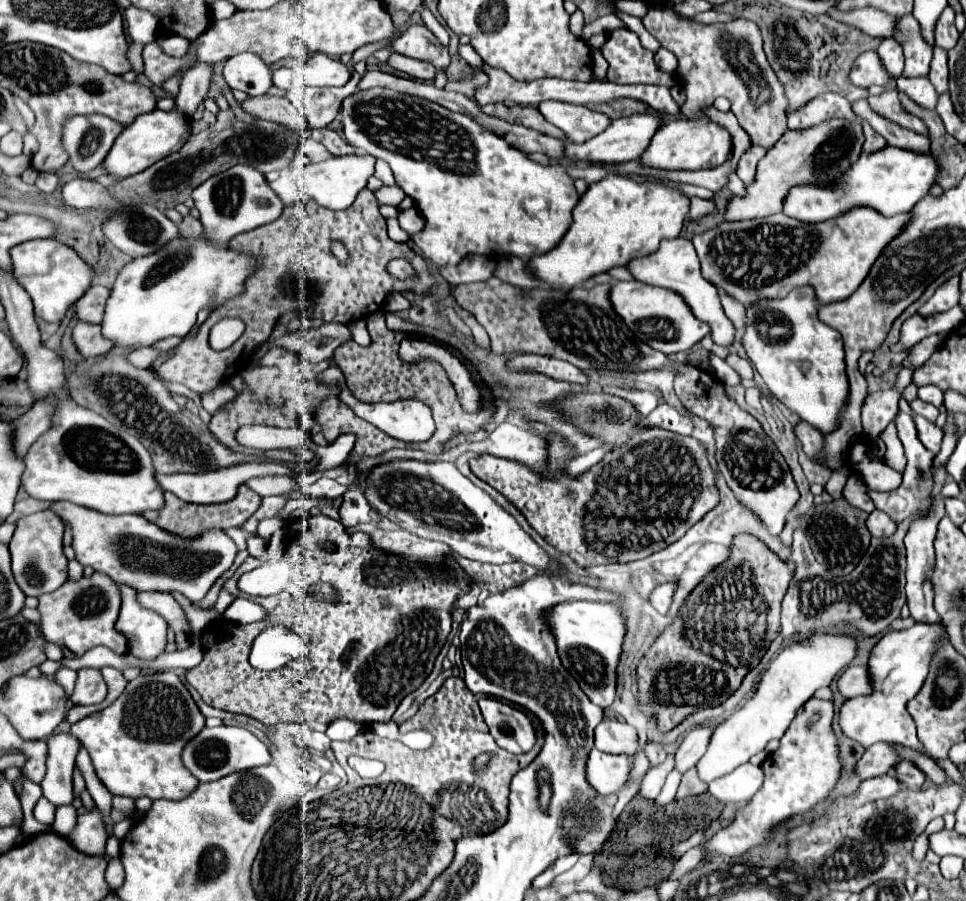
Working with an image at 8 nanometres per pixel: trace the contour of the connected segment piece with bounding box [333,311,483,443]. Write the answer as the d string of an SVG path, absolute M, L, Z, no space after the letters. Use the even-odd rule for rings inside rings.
M381 311L373 313L367 319L367 329L371 335L371 345L369 347L359 347L355 341L347 341L341 345L333 359L337 367L345 373L349 389L363 401L399 401L399 399L419 399L423 401L431 411L435 425L439 427L431 439L445 439L441 443L447 443L451 437L457 433L475 433L483 427L467 427L467 411L461 407L457 401L457 393L453 389L453 383L449 381L447 373L437 365L437 361L419 361L413 365L405 365L399 357L399 343L401 343L401 333L399 331L389 331L385 325L385 315Z

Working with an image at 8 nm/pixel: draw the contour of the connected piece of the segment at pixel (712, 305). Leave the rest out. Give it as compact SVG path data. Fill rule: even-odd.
M683 237L665 239L665 241L661 241L661 247L655 253L649 253L645 257L637 257L637 259L629 261L627 269L631 271L631 275L637 281L643 281L643 283L649 283L649 285L657 285L657 287L665 287L665 289L677 291L689 303L689 307L693 309L693 315L711 325L711 337L713 337L713 341L719 343L719 345L725 345L725 347L731 345L733 335L735 335L735 327L725 317L725 313L721 309L717 289L709 281L705 281L701 277L697 253L695 253L695 249L693 249L693 245L691 245L689 239L683 239Z

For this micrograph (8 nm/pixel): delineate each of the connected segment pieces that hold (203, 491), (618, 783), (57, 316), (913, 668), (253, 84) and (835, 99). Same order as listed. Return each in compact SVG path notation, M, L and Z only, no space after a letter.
M243 461L241 465L233 465L233 467L225 467L225 469L217 469L217 471L209 471L209 473L173 473L173 475L159 475L159 473L155 473L155 477L157 477L157 483L161 485L161 489L163 491L169 491L169 493L173 493L173 495L177 495L181 501L185 501L185 503L225 503L225 501L229 501L229 499L233 499L235 495L237 495L237 489L239 489L239 485L243 485L243 483L247 483L249 479L253 479L253 477L265 477L265 475L293 475L293 471L291 469L287 469L285 465L281 465L281 463L263 463L263 461Z
M593 749L587 761L587 781L601 795L611 795L623 789L629 781L629 771L629 755L609 755Z
M35 239L11 249L15 279L25 287L35 305L35 315L47 323L61 323L67 309L89 289L93 271L59 239Z
M915 623L911 629L885 633L881 641L873 647L869 657L869 671L873 677L873 695L855 697L843 703L839 713L839 723L843 733L859 741L863 747L883 741L883 743L907 747L931 757L915 733L915 723L907 711L907 701L925 683L925 677L929 673L929 661L933 659L933 649L937 649L941 641L943 641L943 625Z
M239 53L225 61L225 81L231 89L239 89L251 97L265 95L271 83L271 69L253 53Z
M823 93L821 97L805 103L801 109L793 109L789 113L789 129L809 129L831 117L853 119L855 113L851 111L851 103L845 97L835 93Z

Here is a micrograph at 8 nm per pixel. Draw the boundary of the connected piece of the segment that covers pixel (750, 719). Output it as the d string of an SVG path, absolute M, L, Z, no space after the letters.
M813 633L807 639L793 641L787 645L763 671L757 689L747 699L747 703L729 715L721 725L715 727L707 753L697 763L699 777L703 781L713 781L727 775L741 763L747 763L753 755L765 749L771 739L781 739L795 719L799 707L813 697L821 687L829 687L843 669L855 659L857 639L853 635L833 635L833 633Z

